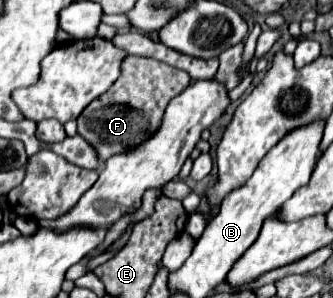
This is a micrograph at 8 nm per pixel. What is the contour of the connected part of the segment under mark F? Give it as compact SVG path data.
M129 54L125 62L121 62L121 76L115 84L81 112L77 122L79 134L97 150L101 164L115 154L125 154L155 134L163 122L167 102L181 94L181 90L189 86L189 80L189 74L165 62Z

